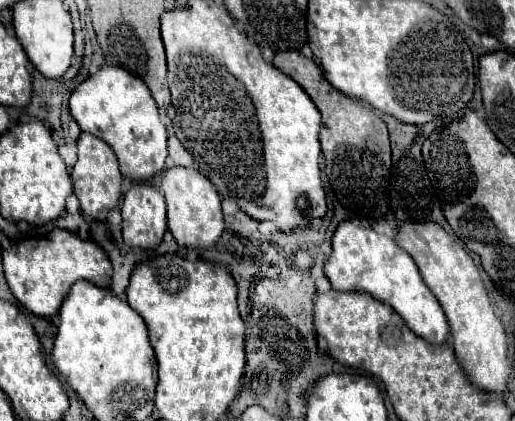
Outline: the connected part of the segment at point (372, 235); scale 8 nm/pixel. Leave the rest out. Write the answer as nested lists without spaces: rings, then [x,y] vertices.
[[[342,222],[332,236],[332,254],[324,264],[324,272],[334,290],[368,292],[376,300],[384,300],[384,304],[392,306],[420,338],[434,344],[442,344],[448,338],[450,328],[440,302],[424,284],[414,260],[392,238],[372,228]]]

